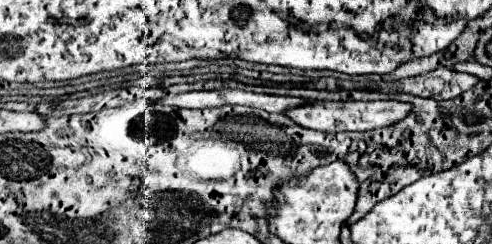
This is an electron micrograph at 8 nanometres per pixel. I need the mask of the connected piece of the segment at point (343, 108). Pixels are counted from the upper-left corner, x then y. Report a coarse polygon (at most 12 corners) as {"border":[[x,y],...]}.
{"border":[[316,101],[286,115],[324,133],[370,131],[410,113],[400,101]]}

